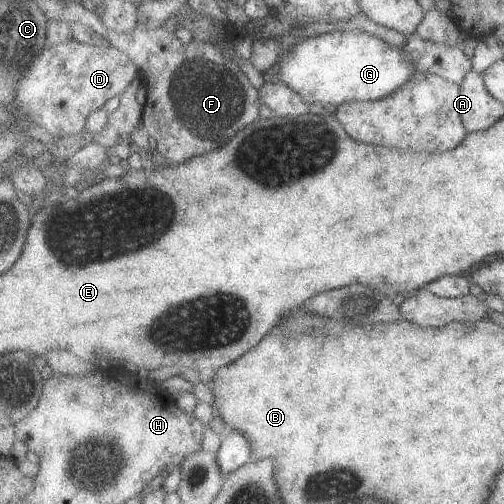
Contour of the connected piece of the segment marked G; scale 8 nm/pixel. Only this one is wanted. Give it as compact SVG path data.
M359 29L336 30L300 39L276 64L277 82L297 91L307 104L338 106L353 101L381 100L393 94L417 73L402 47L389 46L381 38Z

